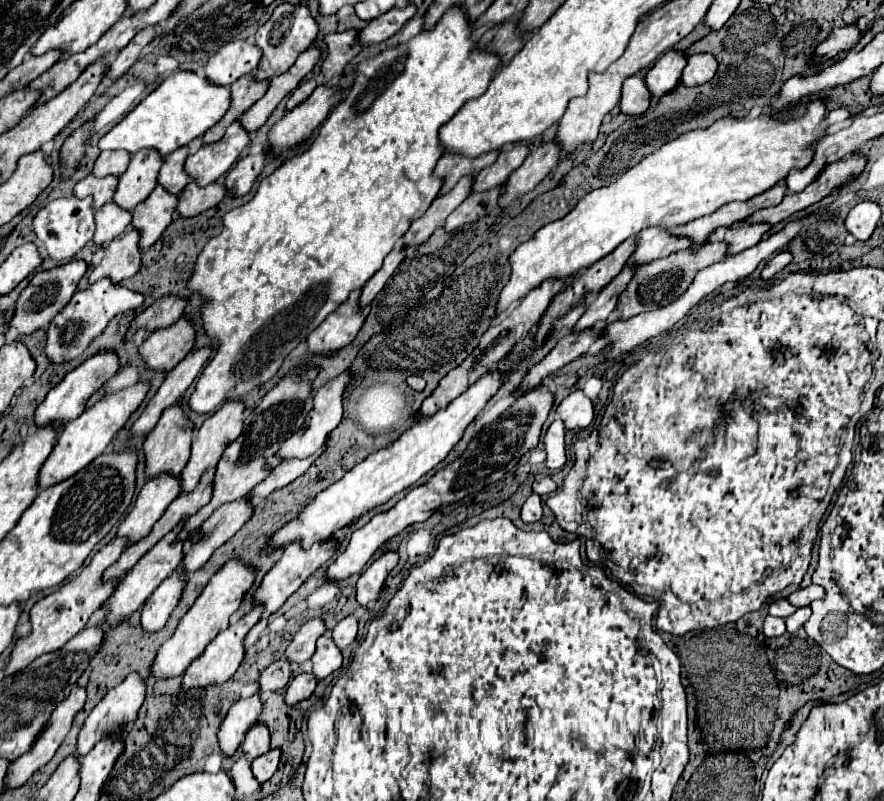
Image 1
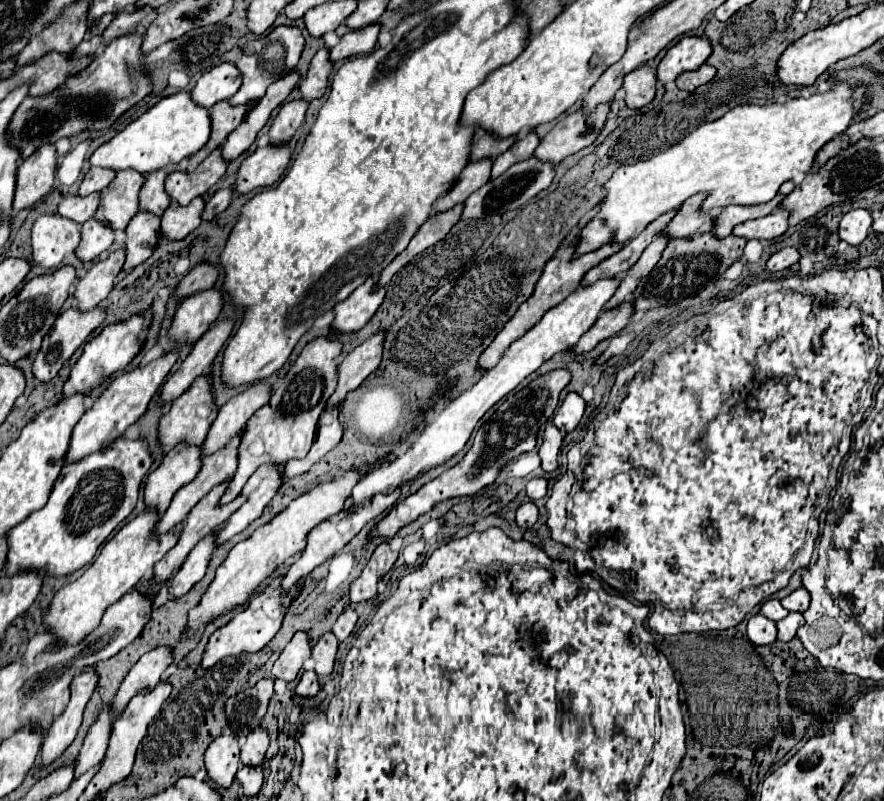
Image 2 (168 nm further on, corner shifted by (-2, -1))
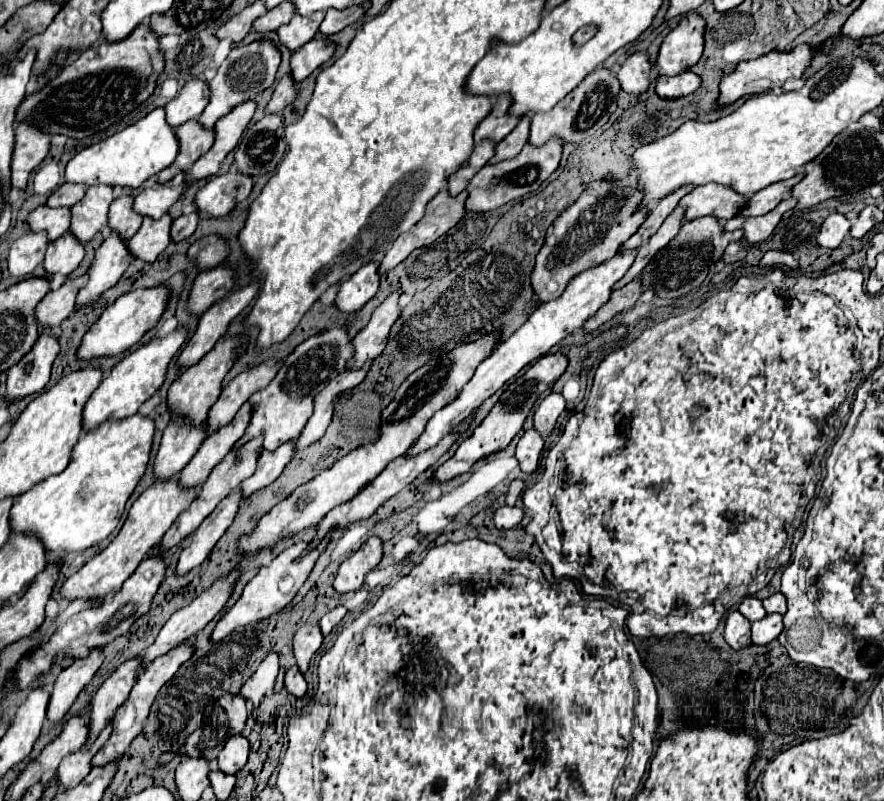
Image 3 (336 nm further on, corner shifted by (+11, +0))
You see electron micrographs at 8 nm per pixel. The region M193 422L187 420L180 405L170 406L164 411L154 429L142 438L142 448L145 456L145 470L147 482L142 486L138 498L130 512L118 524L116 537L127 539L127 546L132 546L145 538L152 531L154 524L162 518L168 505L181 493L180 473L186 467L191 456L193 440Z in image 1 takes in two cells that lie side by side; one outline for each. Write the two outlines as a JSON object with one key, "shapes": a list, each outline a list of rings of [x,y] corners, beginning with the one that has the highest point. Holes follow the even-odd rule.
{"shapes":[[[[180,405],[170,406],[164,411],[154,429],[142,438],[142,448],[145,456],[146,478],[154,479],[161,474],[180,477],[182,469],[186,467],[191,456],[191,443],[193,440],[193,422],[187,420]]],[[[161,474],[148,479],[142,486],[138,498],[130,512],[118,524],[116,537],[127,539],[127,546],[132,546],[145,538],[152,531],[154,524],[162,518],[168,505],[181,493],[180,478]]]]}

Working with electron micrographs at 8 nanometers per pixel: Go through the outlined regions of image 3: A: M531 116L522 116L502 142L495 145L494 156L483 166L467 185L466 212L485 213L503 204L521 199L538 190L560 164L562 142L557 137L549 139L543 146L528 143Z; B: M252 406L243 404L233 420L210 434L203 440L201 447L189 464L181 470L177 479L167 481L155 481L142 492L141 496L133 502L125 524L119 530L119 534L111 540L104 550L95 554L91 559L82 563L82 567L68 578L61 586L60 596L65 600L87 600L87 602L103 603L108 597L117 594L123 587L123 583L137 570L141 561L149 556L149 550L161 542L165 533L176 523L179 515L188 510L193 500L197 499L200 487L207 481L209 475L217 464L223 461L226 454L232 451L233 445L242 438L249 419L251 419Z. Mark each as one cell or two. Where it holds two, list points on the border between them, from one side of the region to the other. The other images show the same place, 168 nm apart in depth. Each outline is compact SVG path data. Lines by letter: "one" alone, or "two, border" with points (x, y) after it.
A: two, border (527, 142), (520, 152), (511, 158), (492, 164), (487, 163)
B: two, border (177, 479), (180, 487), (195, 487), (198, 490)

